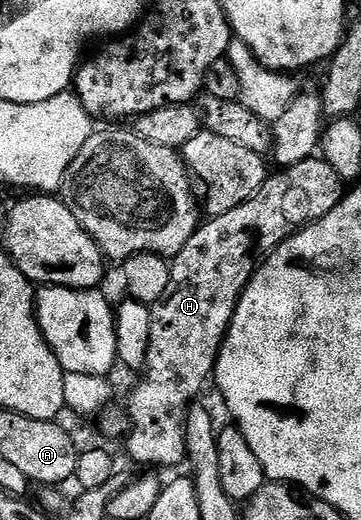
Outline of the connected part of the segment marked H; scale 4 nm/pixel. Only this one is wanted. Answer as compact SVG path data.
M311 157L275 172L275 175L274 172L267 174L266 180L251 199L236 205L236 209L228 209L228 213L207 218L198 226L196 233L192 233L188 245L184 245L184 249L180 249L180 253L169 260L168 289L164 289L161 303L153 304L150 312L148 357L140 375L142 380L135 385L134 392L130 395L129 427L124 439L127 453L136 462L147 463L150 466L147 468L178 467L187 462L186 412L197 400L194 398L205 389L206 382L211 382L234 310L260 264L283 241L292 238L309 223L320 221L320 217L332 213L332 209L340 205L344 194L344 180L338 176L336 169L332 169L332 165L328 165L326 159Z

